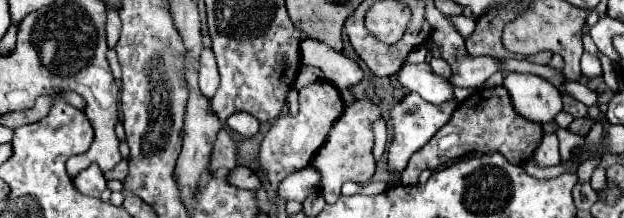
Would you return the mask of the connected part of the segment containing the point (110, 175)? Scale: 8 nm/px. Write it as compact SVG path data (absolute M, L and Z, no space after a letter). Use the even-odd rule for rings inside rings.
M121 160L119 164L117 164L117 168L113 168L113 170L109 170L109 172L103 172L103 178L105 180L123 180L127 176L127 162L125 160Z

